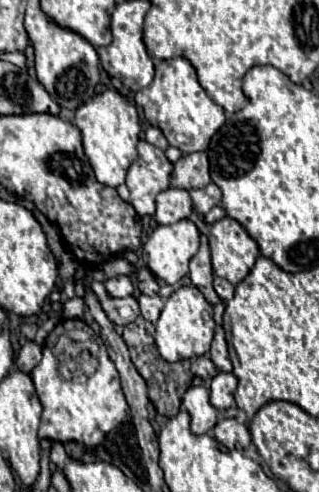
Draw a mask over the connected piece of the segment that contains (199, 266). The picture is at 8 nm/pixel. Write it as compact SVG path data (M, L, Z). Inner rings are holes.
M201 235L201 247L199 247L197 255L189 263L189 277L191 277L193 285L205 295L205 299L211 305L219 303L219 297L217 297L215 289L213 289L213 267L211 267L209 245L207 245L207 237L205 235Z

